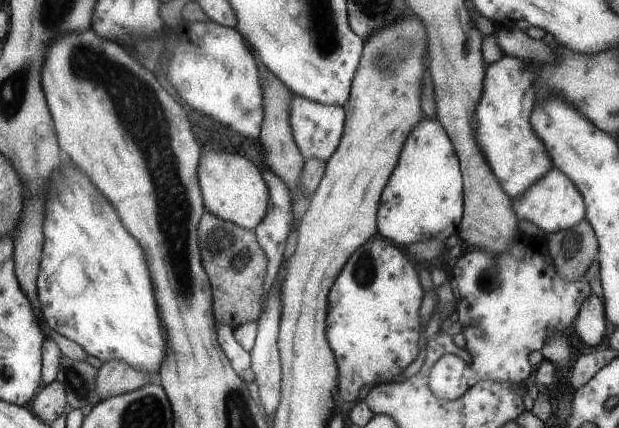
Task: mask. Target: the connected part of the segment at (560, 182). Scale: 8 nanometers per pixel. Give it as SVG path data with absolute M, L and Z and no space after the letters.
M554 168L543 175L541 179L529 190L525 191L519 199L513 201L515 215L518 219L527 219L543 229L546 234L577 226L579 222L586 219L586 200L582 192L575 185L574 180L566 173Z

